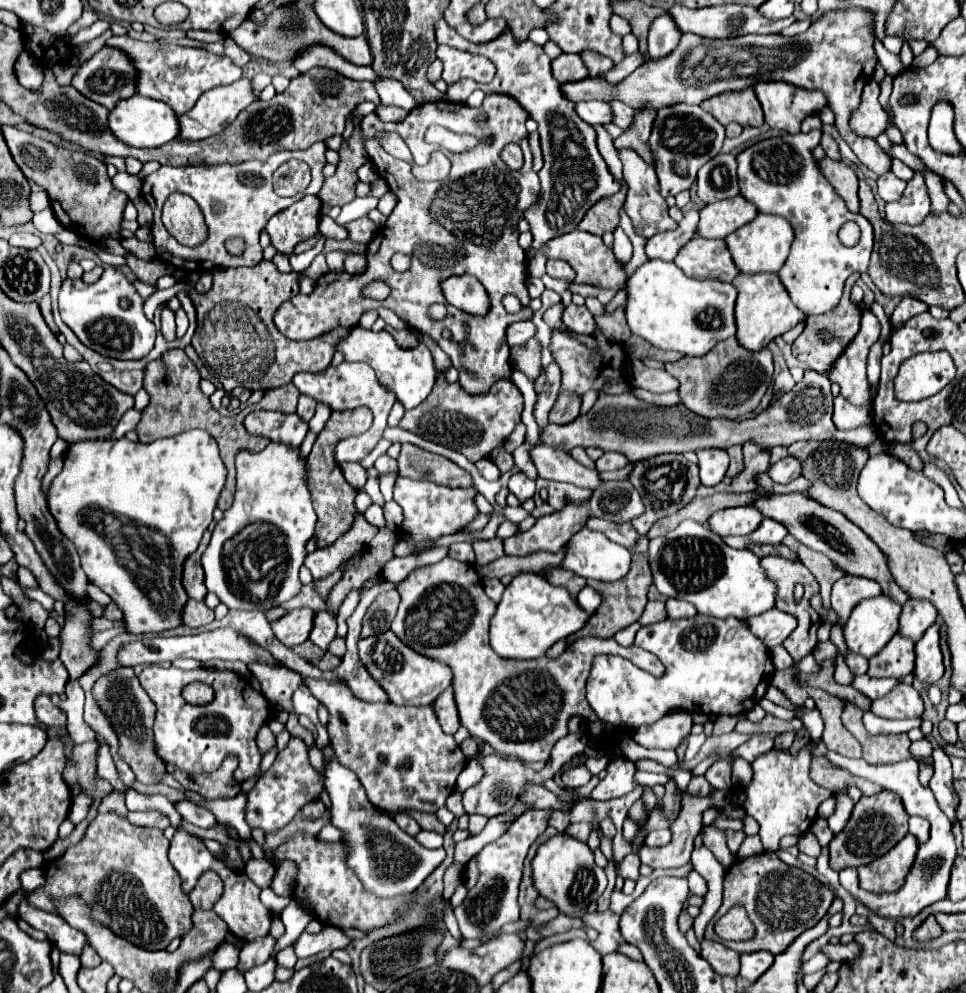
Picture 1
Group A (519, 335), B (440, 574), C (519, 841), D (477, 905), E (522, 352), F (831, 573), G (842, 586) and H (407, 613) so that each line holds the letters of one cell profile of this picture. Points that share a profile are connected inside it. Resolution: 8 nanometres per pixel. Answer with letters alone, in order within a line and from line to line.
A
B H
C D
E
F
G

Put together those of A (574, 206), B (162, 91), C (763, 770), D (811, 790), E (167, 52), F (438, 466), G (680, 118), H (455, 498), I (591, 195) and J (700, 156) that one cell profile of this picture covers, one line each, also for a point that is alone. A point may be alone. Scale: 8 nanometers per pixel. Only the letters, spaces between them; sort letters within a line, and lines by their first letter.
A I
B E
C D
F
G J
H

